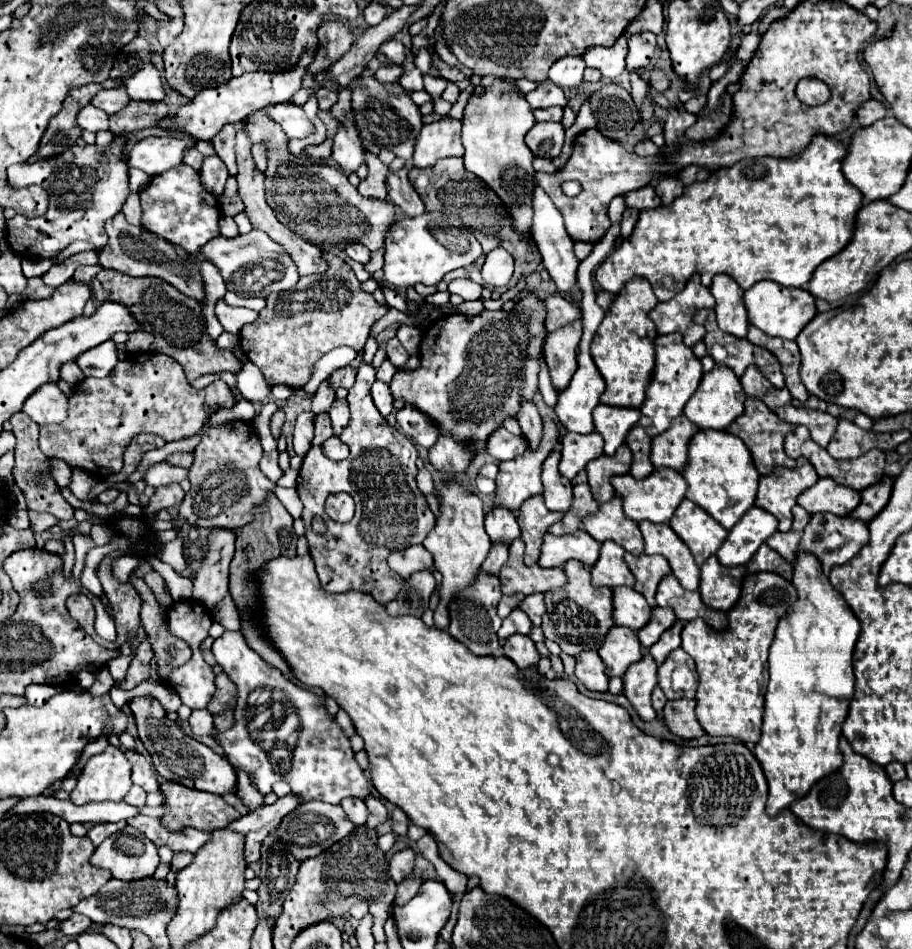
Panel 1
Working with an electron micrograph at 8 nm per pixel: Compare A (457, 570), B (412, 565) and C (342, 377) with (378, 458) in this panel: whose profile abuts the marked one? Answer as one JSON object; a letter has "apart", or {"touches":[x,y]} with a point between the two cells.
{"A":{"touches":[429,532]},"B":{"touches":[399,550]},"C":{"touches":[354,381]}}

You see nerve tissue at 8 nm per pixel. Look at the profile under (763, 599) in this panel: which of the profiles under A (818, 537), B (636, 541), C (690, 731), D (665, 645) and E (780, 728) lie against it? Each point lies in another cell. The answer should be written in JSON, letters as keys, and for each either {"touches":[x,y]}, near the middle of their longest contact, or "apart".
{"A":"apart","B":"apart","C":{"touches":[696,716]},"D":{"touches":[680,634]},"E":{"touches":[767,659]}}

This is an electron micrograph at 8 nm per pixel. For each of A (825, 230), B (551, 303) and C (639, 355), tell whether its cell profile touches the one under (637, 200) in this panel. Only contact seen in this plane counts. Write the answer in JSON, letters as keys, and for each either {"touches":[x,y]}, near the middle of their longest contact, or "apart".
{"A":{"touches":[650,208]},"B":"apart","C":"apart"}

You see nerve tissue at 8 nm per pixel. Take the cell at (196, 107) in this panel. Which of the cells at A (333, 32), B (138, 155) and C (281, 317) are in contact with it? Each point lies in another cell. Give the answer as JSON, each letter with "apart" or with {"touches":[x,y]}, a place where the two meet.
{"A":{"touches":[310,64]},"B":{"touches":[192,136]},"C":"apart"}

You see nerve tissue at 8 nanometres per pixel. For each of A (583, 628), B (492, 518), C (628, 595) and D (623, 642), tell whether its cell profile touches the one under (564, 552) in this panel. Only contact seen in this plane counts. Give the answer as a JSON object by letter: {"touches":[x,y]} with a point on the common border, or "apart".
{"A":{"touches":[578,560]},"B":"apart","C":"apart","D":"apart"}

